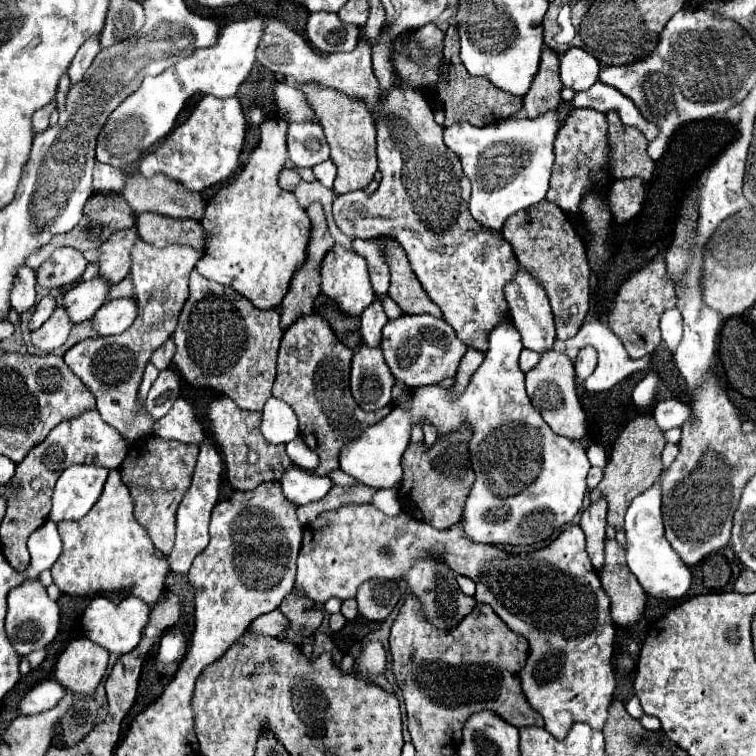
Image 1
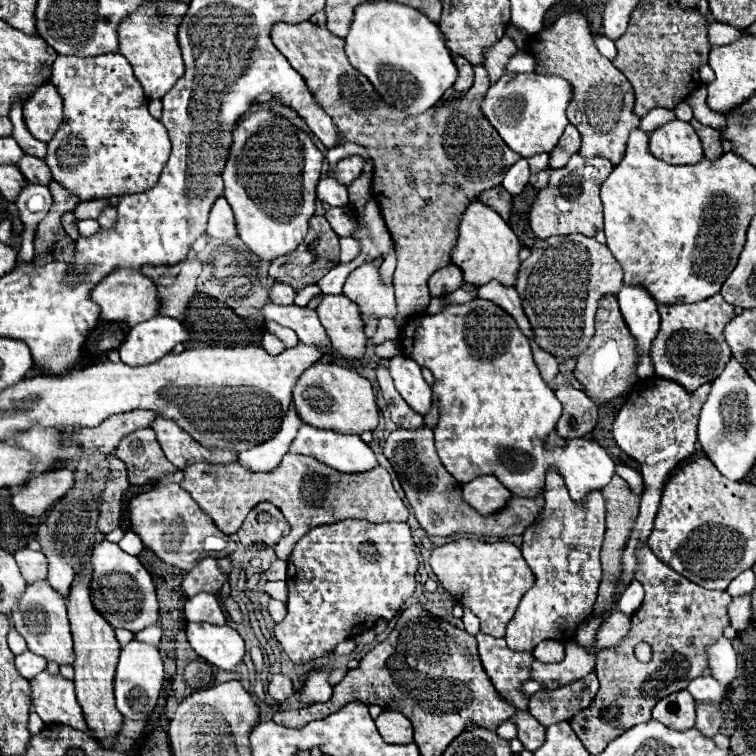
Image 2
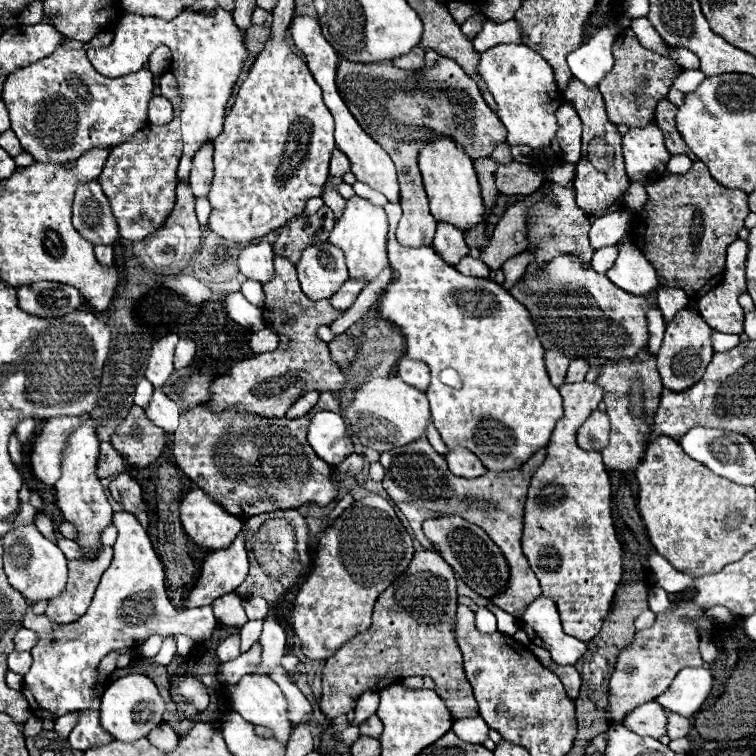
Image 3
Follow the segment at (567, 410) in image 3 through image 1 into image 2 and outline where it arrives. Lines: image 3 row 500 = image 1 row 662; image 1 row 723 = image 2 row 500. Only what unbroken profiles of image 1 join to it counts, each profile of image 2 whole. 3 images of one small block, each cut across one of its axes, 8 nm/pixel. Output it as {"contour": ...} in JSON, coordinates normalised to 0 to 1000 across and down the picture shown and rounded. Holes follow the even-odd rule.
{"contour":[[[728,619],[720,640],[717,680],[690,706],[690,733],[704,751],[709,770],[693,786],[680,817],[669,828],[669,849],[677,860],[704,862],[717,847],[759,847],[762,831],[783,812],[794,754],[794,725],[802,701],[802,664],[794,648],[783,648],[775,664],[765,667],[751,656],[746,632]]]}

